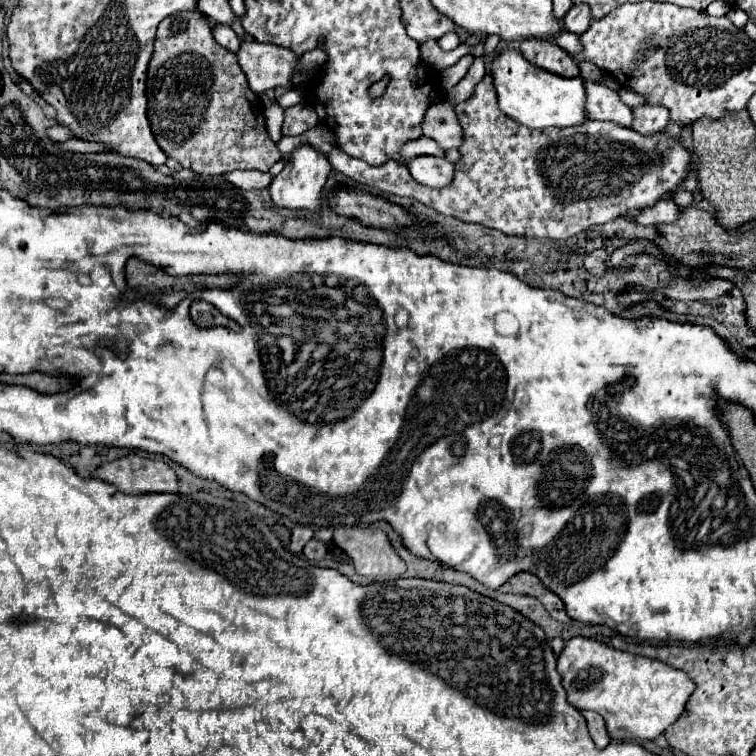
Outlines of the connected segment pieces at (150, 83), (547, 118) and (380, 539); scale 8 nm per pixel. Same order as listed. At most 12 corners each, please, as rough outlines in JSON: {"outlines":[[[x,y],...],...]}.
{"outlines":[[[198,9],[158,25],[148,121],[208,177],[282,159]],[[504,49],[492,61],[500,109],[530,129],[586,121],[582,77]],[[336,527],[362,577],[398,579],[406,563],[378,527]]]}

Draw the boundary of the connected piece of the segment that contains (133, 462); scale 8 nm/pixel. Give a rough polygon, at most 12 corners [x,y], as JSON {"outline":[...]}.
{"outline":[[126,455],[94,475],[128,495],[176,493],[164,461]]}

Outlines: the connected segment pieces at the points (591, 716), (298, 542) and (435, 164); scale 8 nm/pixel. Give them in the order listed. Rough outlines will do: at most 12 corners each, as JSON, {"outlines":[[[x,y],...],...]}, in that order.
{"outlines":[[[580,711],[596,747],[610,743],[604,719],[594,711]],[[296,525],[290,537],[290,551],[300,555],[314,531]],[[440,157],[410,159],[410,175],[434,189],[450,185],[454,163]]]}

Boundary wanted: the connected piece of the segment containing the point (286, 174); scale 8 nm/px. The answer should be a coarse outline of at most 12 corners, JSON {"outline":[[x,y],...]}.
{"outline":[[296,147],[270,183],[274,205],[320,211],[332,167]]}

